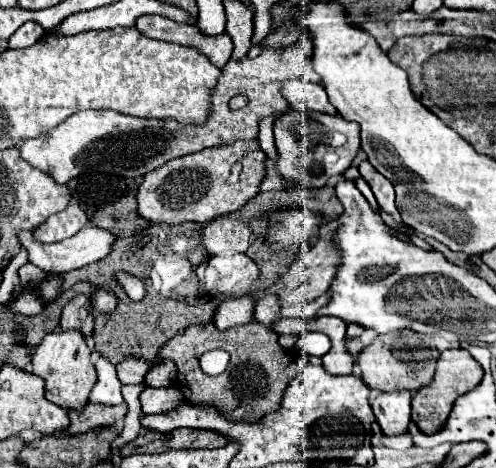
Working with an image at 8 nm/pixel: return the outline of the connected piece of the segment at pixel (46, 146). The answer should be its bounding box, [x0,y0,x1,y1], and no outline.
[20,34,314,184]

